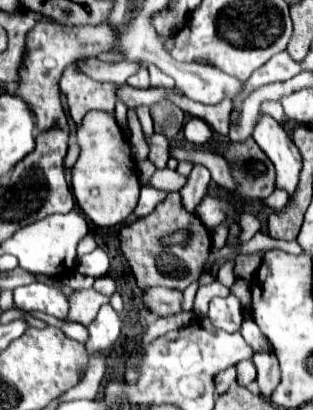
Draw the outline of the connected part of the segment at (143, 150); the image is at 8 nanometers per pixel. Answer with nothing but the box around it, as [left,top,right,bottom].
[128,109,148,161]

